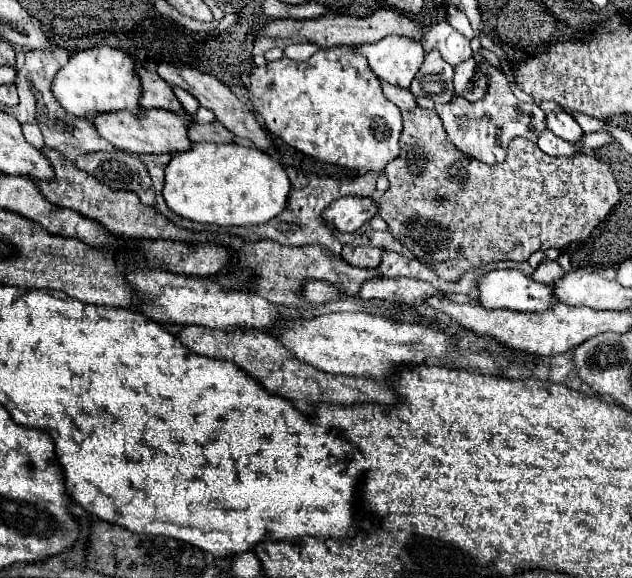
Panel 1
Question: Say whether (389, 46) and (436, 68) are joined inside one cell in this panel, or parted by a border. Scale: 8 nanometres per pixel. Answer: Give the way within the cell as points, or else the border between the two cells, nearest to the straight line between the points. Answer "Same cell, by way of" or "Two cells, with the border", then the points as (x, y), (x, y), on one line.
Two cells, with the border (409, 88), (412, 84), (412, 81), (414, 80), (414, 77), (419, 73), (420, 67), (422, 66), (425, 57), (425, 52)

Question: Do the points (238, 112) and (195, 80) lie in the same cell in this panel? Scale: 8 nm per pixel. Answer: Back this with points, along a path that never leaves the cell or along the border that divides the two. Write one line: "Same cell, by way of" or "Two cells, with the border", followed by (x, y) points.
Same cell, by way of (231, 119)

